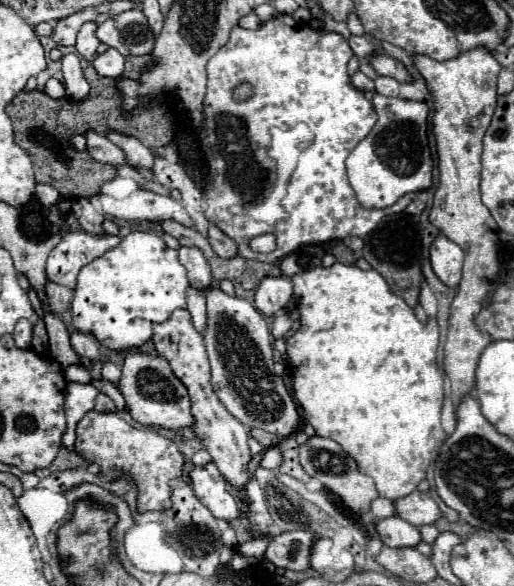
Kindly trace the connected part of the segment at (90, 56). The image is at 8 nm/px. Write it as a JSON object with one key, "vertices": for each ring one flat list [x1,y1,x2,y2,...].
{"vertices":[[86,23,86,25,82,25,82,29,80,29,80,33,78,33,78,41,76,41,78,55,80,55,84,61,88,61,88,63,92,63,92,61,98,57,96,49,98,49,100,41,98,41,98,37,94,35,94,29,96,29,96,23]]}

